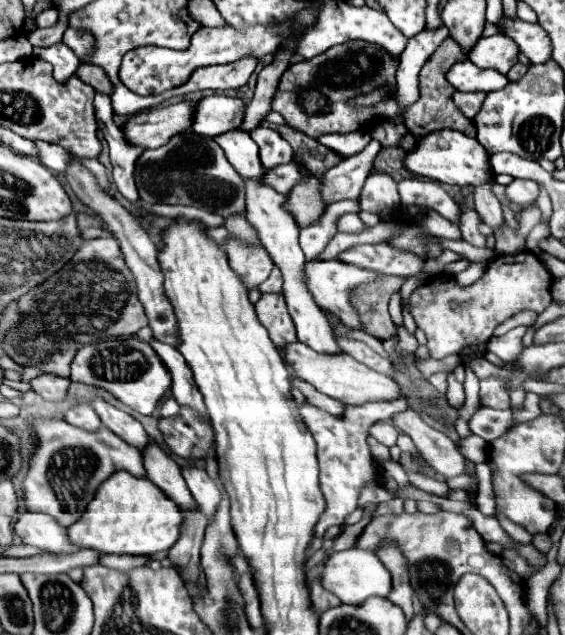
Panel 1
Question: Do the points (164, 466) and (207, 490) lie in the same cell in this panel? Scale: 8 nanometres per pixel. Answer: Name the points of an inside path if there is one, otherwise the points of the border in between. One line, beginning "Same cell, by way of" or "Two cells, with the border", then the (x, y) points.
Two cells, with the border (181, 468), (182, 476), (196, 501), (196, 508)

